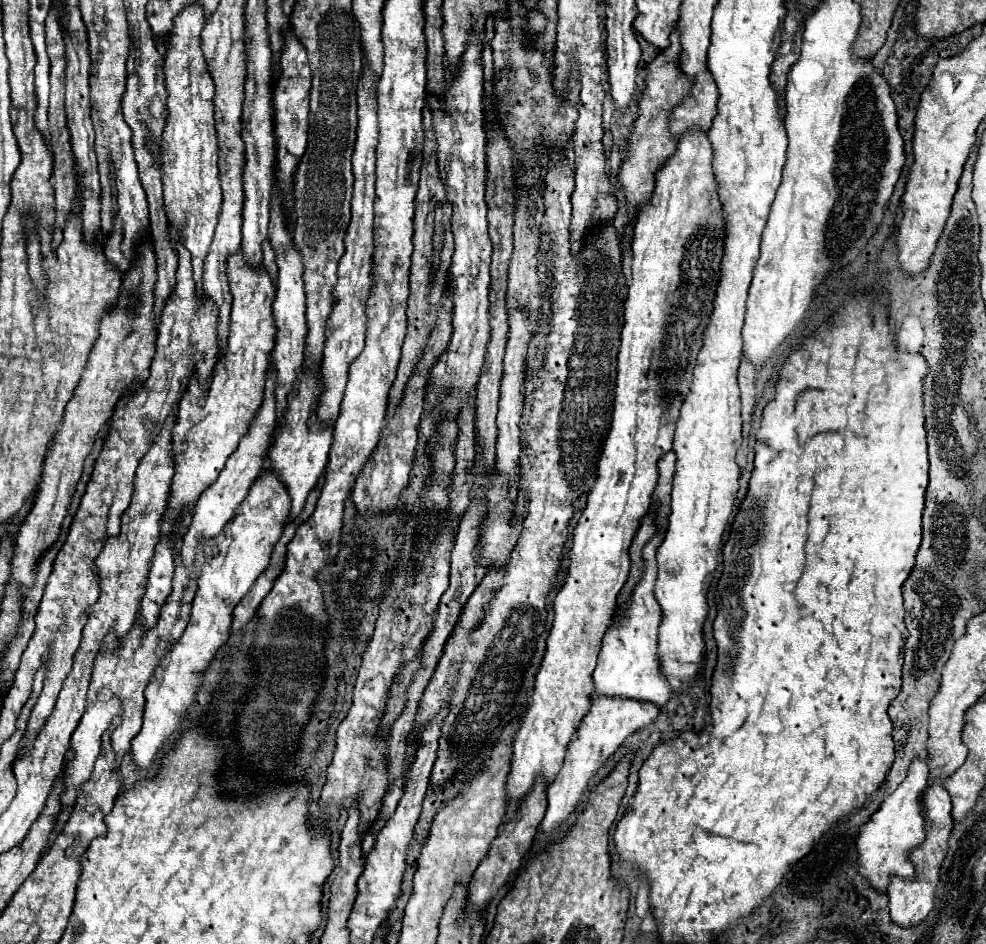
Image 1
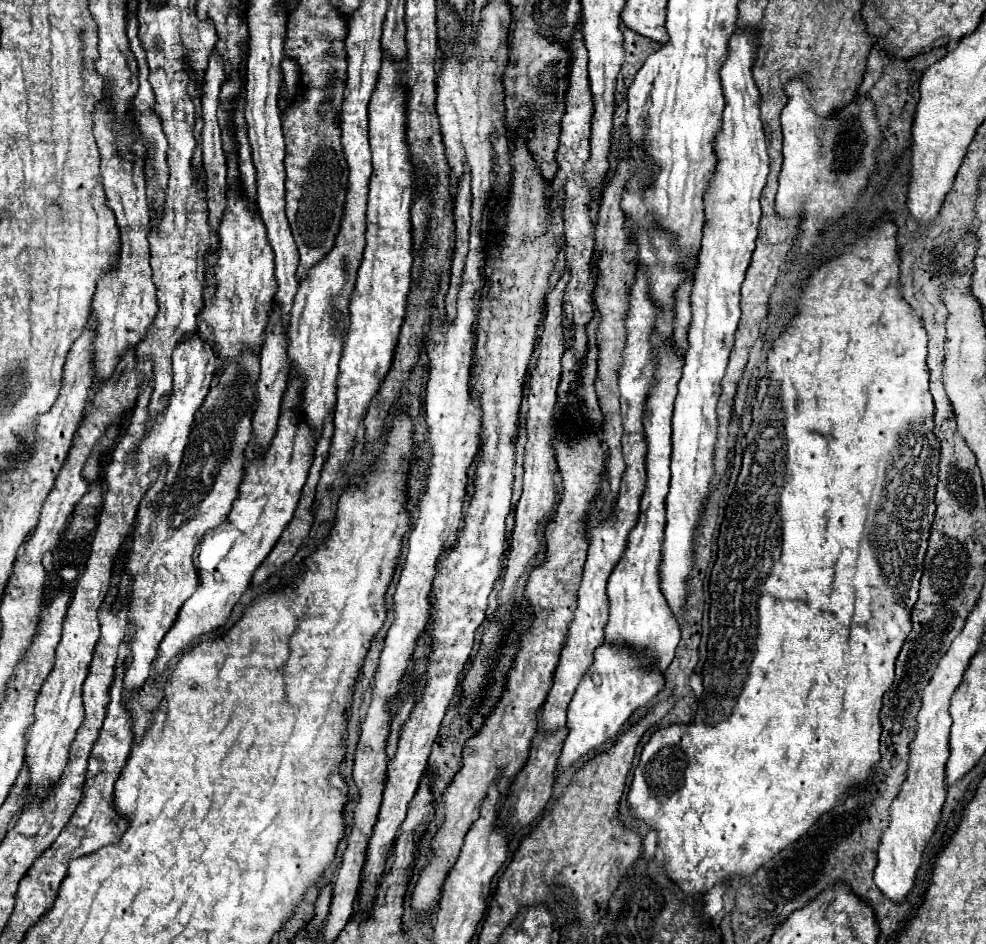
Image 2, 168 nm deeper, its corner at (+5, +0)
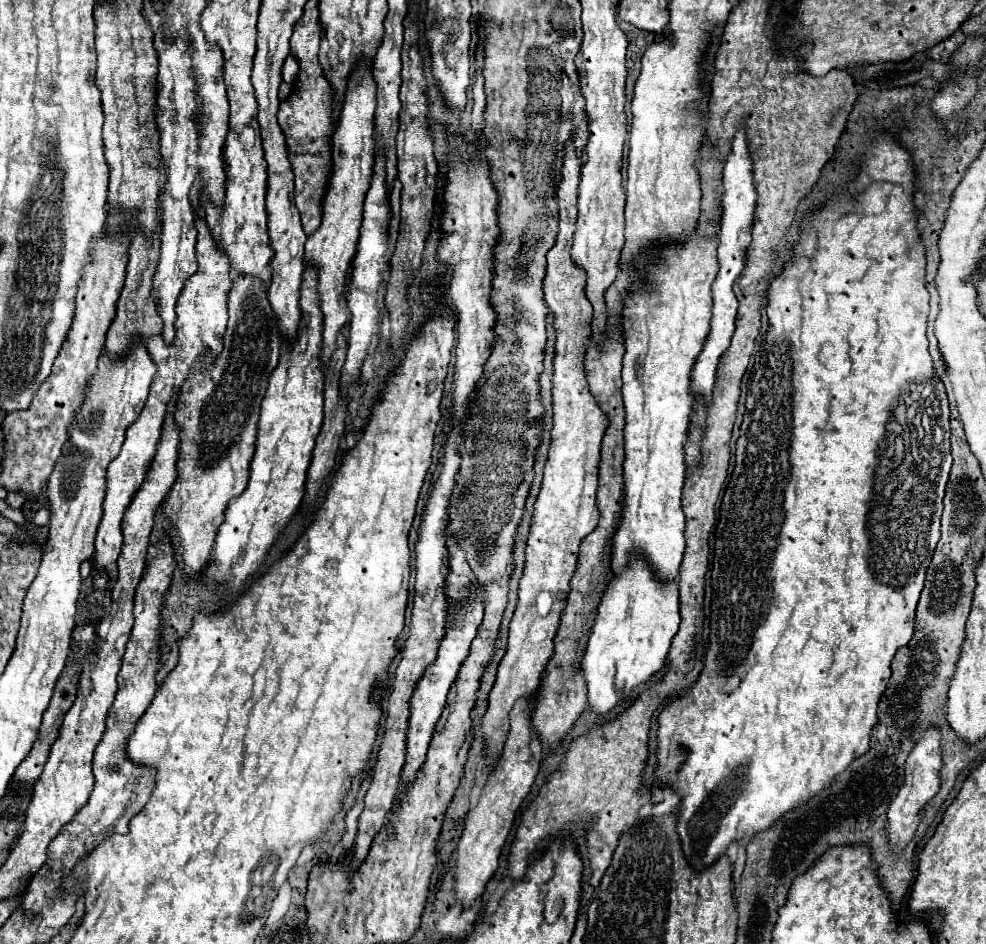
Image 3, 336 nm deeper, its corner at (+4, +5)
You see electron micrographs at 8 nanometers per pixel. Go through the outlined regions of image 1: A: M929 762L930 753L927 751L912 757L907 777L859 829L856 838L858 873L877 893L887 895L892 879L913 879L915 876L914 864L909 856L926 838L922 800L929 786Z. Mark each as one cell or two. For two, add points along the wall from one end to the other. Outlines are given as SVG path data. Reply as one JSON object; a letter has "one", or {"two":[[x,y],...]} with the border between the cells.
{"A":"one"}

